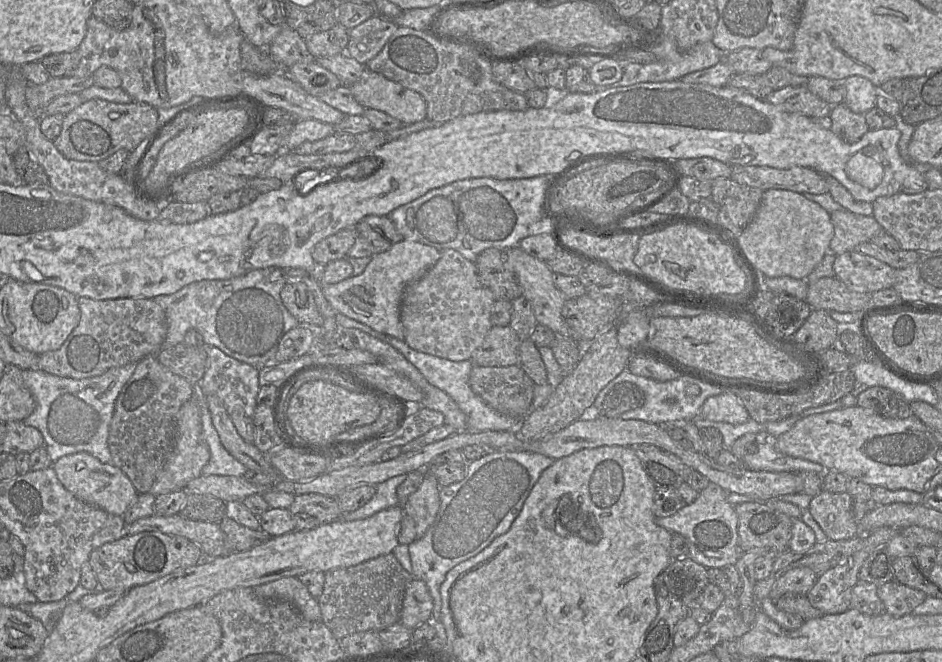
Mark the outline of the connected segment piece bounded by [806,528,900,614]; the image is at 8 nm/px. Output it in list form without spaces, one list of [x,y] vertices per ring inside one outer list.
[[[880,528],[864,535],[864,546],[860,550],[839,565],[818,576],[813,587],[806,594],[811,605],[822,614],[839,614],[850,609],[851,592],[860,581],[859,571],[863,563],[876,549],[885,547],[887,542],[898,533],[900,533],[900,529]]]

